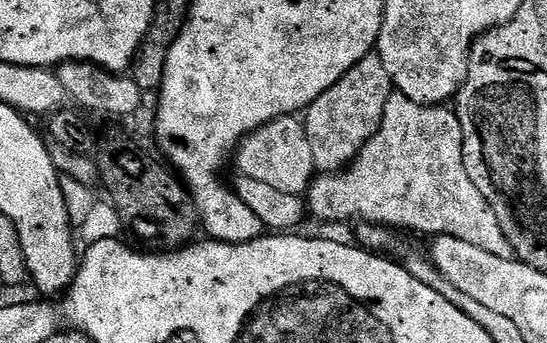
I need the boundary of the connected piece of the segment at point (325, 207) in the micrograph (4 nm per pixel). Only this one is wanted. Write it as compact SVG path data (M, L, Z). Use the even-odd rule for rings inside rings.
M393 92L390 100L386 100L386 112L378 132L374 132L372 139L361 148L355 160L349 162L343 170L321 173L308 187L306 191L306 210L311 217L313 214L314 217L321 218L324 222L348 222L351 218L361 218L359 221L364 224L375 224L385 228L405 226L408 230L417 230L420 234L428 234L427 236L442 234L454 236L458 240L466 240L466 244L474 244L474 248L482 248L482 252L490 252L490 256L498 256L502 260L513 260L514 258L510 248L510 240L506 240L506 232L502 232L502 224L498 224L498 216L494 216L494 212L488 207L486 196L482 196L482 192L478 192L478 188L474 188L474 180L470 180L470 175L466 173L462 124L458 120L455 109L445 108L443 105L423 106L399 92Z

